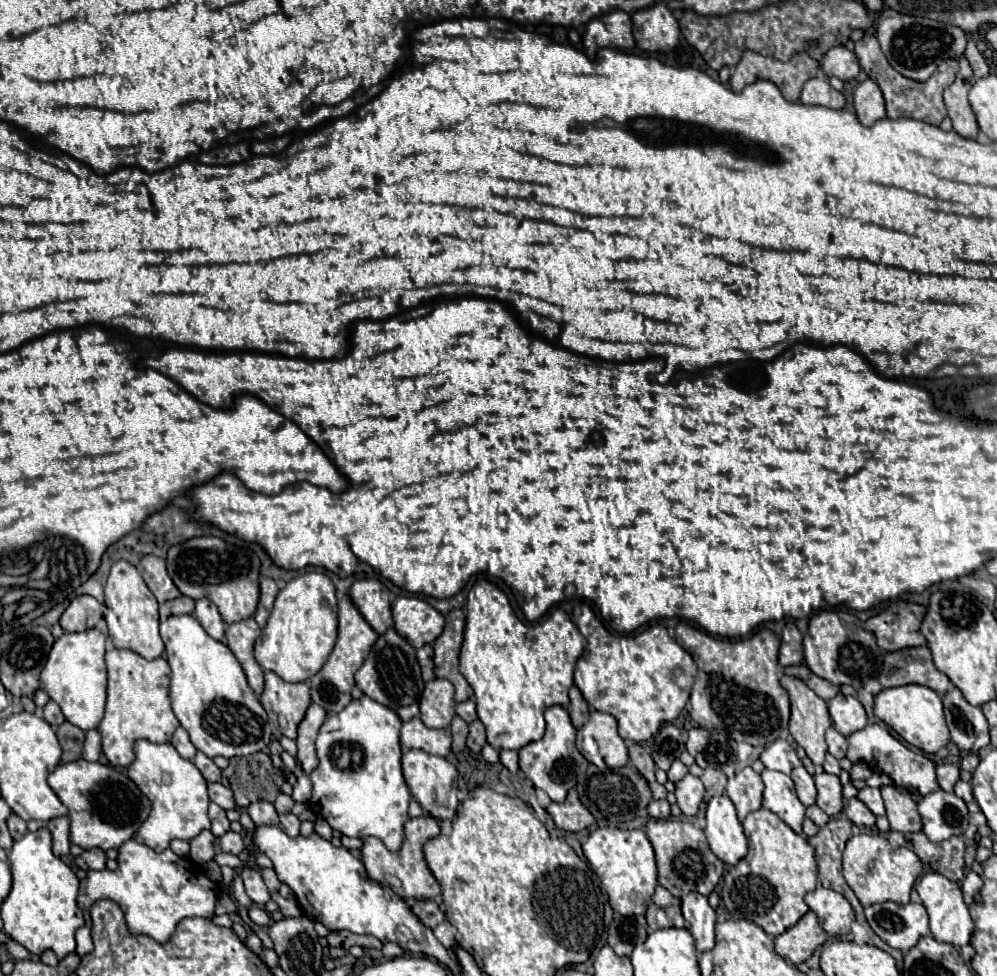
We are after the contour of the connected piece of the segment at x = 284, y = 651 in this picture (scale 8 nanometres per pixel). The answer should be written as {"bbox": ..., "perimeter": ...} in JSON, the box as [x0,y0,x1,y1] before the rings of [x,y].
{"bbox":[254,573,336,683],"perimeter":[[[304,573],[278,593],[274,609],[268,617],[262,637],[256,641],[254,657],[266,671],[274,671],[288,683],[312,679],[336,643],[336,593],[332,581],[324,573]]]}

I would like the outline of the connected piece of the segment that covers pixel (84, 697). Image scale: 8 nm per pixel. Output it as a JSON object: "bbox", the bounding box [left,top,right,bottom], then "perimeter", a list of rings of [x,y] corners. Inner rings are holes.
{"bbox":[42,629,106,731],"perimeter":[[[98,629],[82,633],[64,633],[54,641],[48,661],[42,669],[42,689],[62,709],[66,721],[80,727],[82,731],[96,729],[106,703],[106,665],[104,665],[104,643],[106,635]]]}

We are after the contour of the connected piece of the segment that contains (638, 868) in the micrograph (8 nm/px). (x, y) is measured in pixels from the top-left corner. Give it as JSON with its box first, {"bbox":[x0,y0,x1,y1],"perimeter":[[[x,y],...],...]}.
{"bbox":[582,827,658,917],"perimeter":[[[618,827],[594,829],[588,837],[588,841],[582,845],[582,851],[584,851],[592,871],[600,877],[600,881],[608,893],[610,907],[616,913],[620,913],[622,917],[646,915],[650,897],[658,885],[654,849],[652,849],[646,833],[642,829],[622,831]]]}

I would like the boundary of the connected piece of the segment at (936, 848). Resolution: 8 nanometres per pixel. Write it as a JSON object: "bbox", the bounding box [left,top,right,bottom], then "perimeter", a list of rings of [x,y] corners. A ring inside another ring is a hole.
{"bbox":[888,831,964,881],"perimeter":[[[890,831],[888,843],[892,847],[906,847],[912,849],[926,869],[944,875],[950,881],[964,879],[964,841],[960,837],[946,839],[942,843],[932,843],[928,837],[920,833],[900,833]]]}

